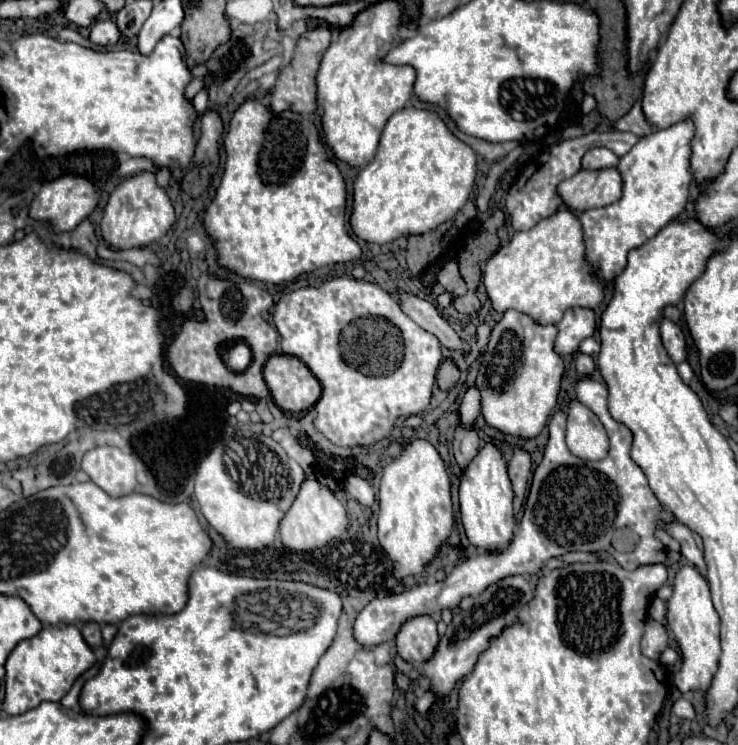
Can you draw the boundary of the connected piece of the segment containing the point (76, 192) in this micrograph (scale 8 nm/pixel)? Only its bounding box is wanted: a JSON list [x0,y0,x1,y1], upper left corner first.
[29,174,99,232]

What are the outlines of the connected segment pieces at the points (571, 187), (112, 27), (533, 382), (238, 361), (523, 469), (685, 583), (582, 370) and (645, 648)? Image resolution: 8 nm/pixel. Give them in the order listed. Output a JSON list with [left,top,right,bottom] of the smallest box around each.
[[559,166,623,212],[89,20,121,46],[475,310,565,438],[223,342,251,372],[509,446,531,515],[667,566,721,692],[575,352,595,376],[641,620,667,660]]

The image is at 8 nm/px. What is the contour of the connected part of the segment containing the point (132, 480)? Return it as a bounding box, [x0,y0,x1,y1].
[81,446,137,496]

